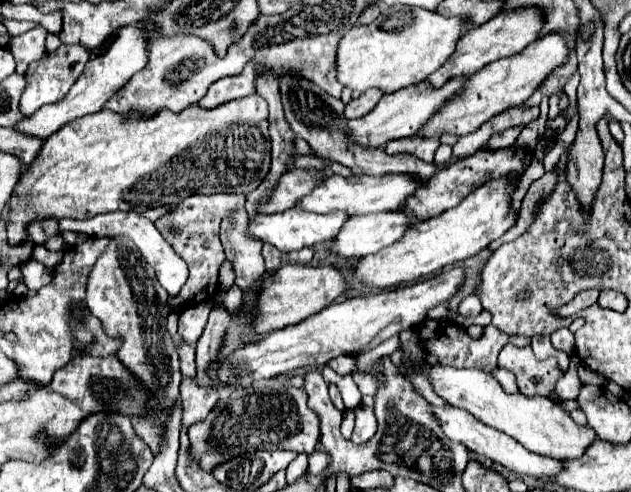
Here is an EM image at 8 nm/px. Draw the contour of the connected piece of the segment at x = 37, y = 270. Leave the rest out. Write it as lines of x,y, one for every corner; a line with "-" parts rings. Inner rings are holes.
26,260
26,264
22,264
20,270
28,290
40,290
42,286
46,286
46,282
52,280
52,272
36,260

